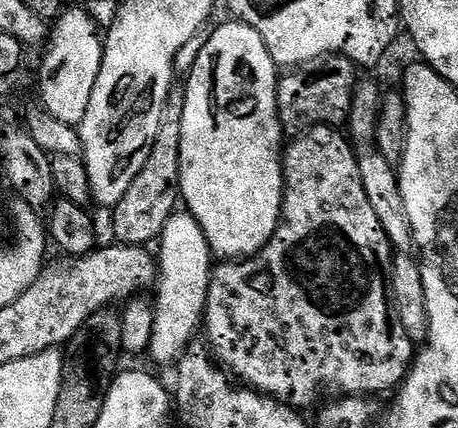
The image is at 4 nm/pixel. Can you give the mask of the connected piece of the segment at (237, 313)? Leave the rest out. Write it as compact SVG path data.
M318 126L298 135L294 140L297 141L290 148L288 145L283 152L285 197L281 199L281 223L277 225L277 233L265 243L256 256L237 258L232 262L221 262L214 267L213 279L209 281L209 301L205 307L204 335L209 335L214 350L221 355L220 363L238 381L244 382L250 389L280 400L291 408L306 410L305 408L311 407L317 400L317 388L322 388L325 392L345 392L341 394L349 398L365 398L368 397L368 392L391 391L392 393L409 375L410 367L415 359L415 341L405 333L397 299L393 293L395 249L389 241L389 235L383 230L379 214L375 214L367 198L367 190L359 174L357 153L347 136L347 141L345 141L344 134L336 127Z

